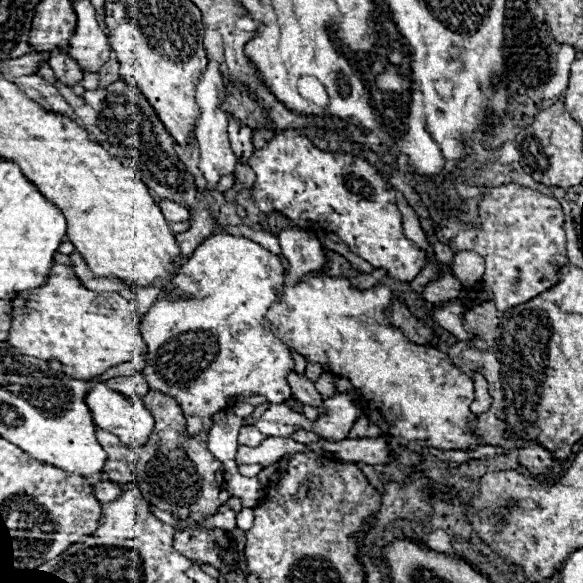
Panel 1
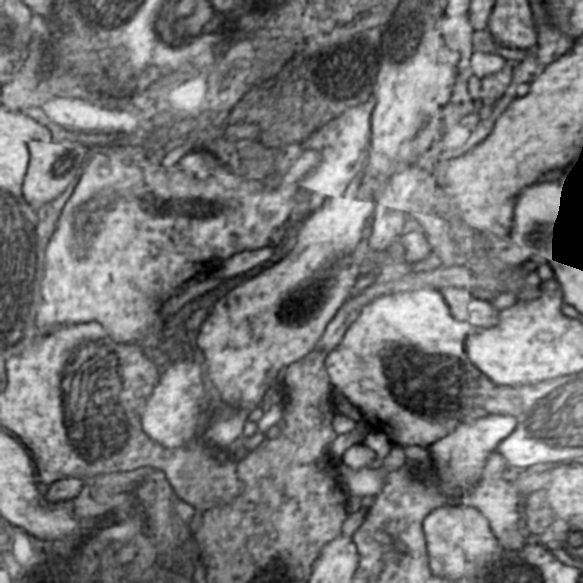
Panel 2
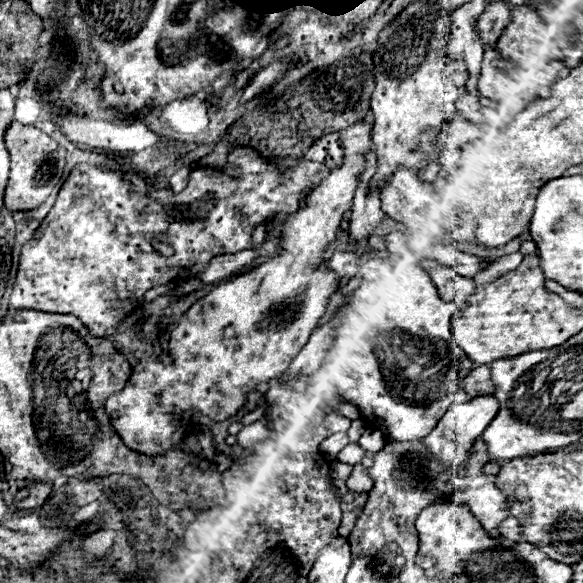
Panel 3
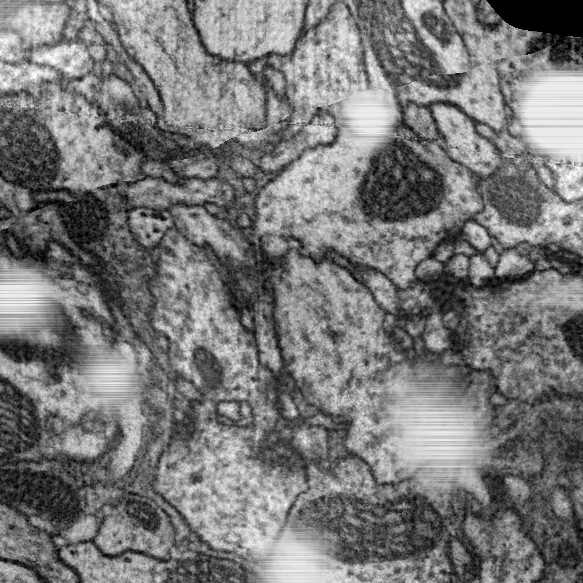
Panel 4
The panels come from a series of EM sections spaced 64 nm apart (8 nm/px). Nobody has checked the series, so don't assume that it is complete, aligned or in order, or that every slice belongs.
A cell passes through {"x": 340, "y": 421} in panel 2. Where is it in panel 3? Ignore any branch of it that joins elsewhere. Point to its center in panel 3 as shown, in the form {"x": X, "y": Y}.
{"x": 336, "y": 424}

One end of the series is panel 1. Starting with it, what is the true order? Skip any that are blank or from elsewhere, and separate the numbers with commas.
1, 4, 3, 2

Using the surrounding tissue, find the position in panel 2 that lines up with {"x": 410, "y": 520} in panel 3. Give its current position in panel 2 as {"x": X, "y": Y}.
{"x": 418, "y": 521}

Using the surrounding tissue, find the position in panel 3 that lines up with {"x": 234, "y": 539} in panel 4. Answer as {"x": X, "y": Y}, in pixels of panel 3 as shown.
{"x": 28, "y": 267}

